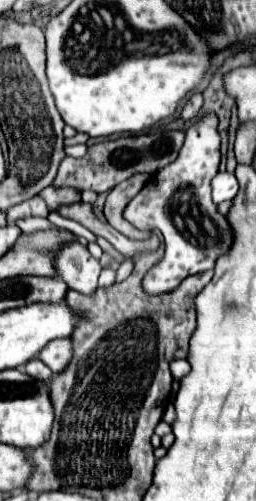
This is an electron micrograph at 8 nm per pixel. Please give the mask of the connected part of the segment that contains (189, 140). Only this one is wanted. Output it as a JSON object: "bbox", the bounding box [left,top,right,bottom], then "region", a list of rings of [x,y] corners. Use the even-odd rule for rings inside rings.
{"bbox":[125,112,233,296],"region":[[[215,112],[199,116],[185,136],[185,144],[179,151],[175,162],[167,168],[155,172],[141,192],[125,208],[125,218],[139,230],[153,232],[159,230],[165,242],[163,258],[145,274],[143,290],[151,296],[173,292],[187,276],[211,270],[217,256],[227,252],[233,242],[233,232],[225,216],[217,212],[217,206],[211,200],[211,178],[219,170],[219,118]]]}

